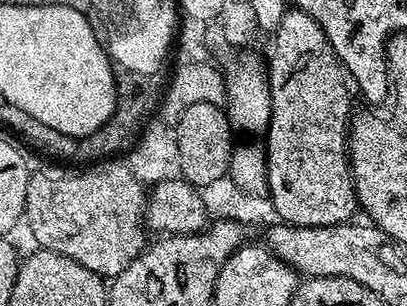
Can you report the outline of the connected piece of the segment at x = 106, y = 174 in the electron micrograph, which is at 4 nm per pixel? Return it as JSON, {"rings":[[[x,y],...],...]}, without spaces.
{"rings":[[[112,160],[81,168],[85,170],[68,170],[65,164],[47,165],[51,166],[34,169],[27,184],[23,218],[26,223],[29,221],[36,245],[59,252],[106,279],[116,278],[147,246],[143,225],[146,187]]]}

